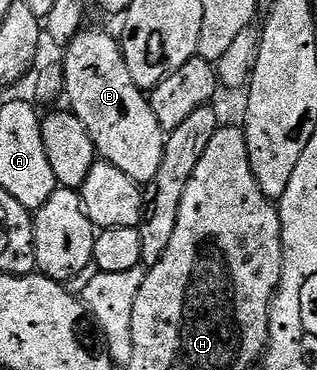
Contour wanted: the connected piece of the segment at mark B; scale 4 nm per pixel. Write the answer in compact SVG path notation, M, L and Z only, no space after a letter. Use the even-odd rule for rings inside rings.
M81 30L80 34L75 35L63 52L64 95L69 103L67 106L72 114L79 117L82 125L86 125L103 162L112 163L118 169L122 169L126 177L138 184L151 184L162 165L166 133L162 125L158 125L158 117L154 117L149 96L141 91L138 85L134 85L134 77L130 77L130 69L126 69L124 52L121 51L119 42L113 36L111 39L104 31L88 30Z

